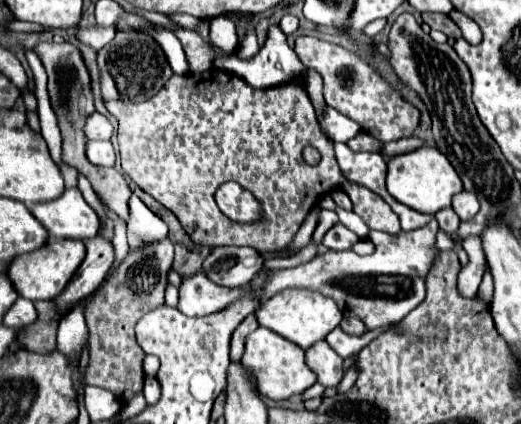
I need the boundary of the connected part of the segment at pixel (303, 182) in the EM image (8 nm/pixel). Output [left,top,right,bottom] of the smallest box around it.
[105,68,401,252]

